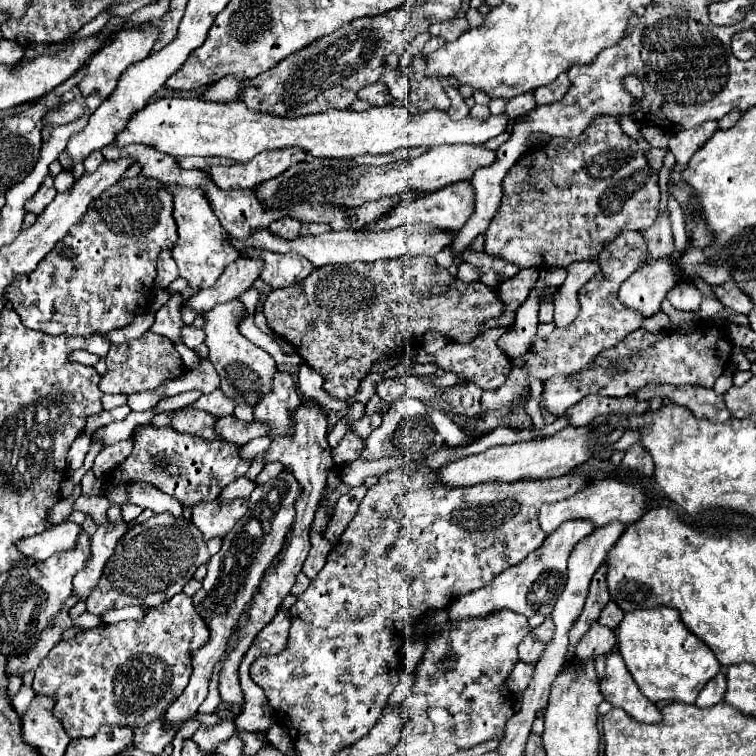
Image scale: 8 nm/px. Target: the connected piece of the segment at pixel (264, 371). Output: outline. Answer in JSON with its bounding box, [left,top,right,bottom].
[203,300,277,406]

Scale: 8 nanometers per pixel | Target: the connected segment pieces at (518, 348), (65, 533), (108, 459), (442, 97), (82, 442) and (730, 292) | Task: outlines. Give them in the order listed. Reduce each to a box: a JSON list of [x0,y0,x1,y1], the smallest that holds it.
[[499,290,539,358],[17,520,81,562],[93,440,131,478],[407,76,449,112],[67,436,91,470],[715,284,755,314]]

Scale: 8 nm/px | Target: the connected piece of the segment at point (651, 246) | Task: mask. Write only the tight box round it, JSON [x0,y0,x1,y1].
[643,212,675,264]

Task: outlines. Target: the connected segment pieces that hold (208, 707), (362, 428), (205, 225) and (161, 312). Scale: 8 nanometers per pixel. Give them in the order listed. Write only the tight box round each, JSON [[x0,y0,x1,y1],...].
[[197,654,226,715],[351,414,381,440],[169,186,239,290],[151,288,183,342]]

